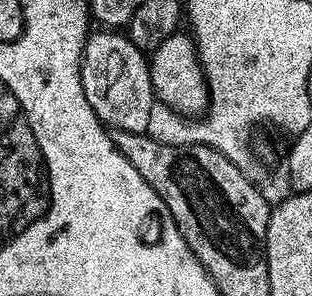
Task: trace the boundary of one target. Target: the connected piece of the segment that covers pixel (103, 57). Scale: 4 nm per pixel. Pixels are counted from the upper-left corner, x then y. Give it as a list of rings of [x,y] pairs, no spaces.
[[[117,30],[90,31],[89,39],[85,41],[85,49],[81,55],[81,85],[83,94],[87,94],[87,102],[91,102],[91,110],[95,110],[102,124],[113,130],[149,132],[151,106],[155,102],[153,83],[149,73],[149,60],[146,53],[131,43],[128,35]]]

